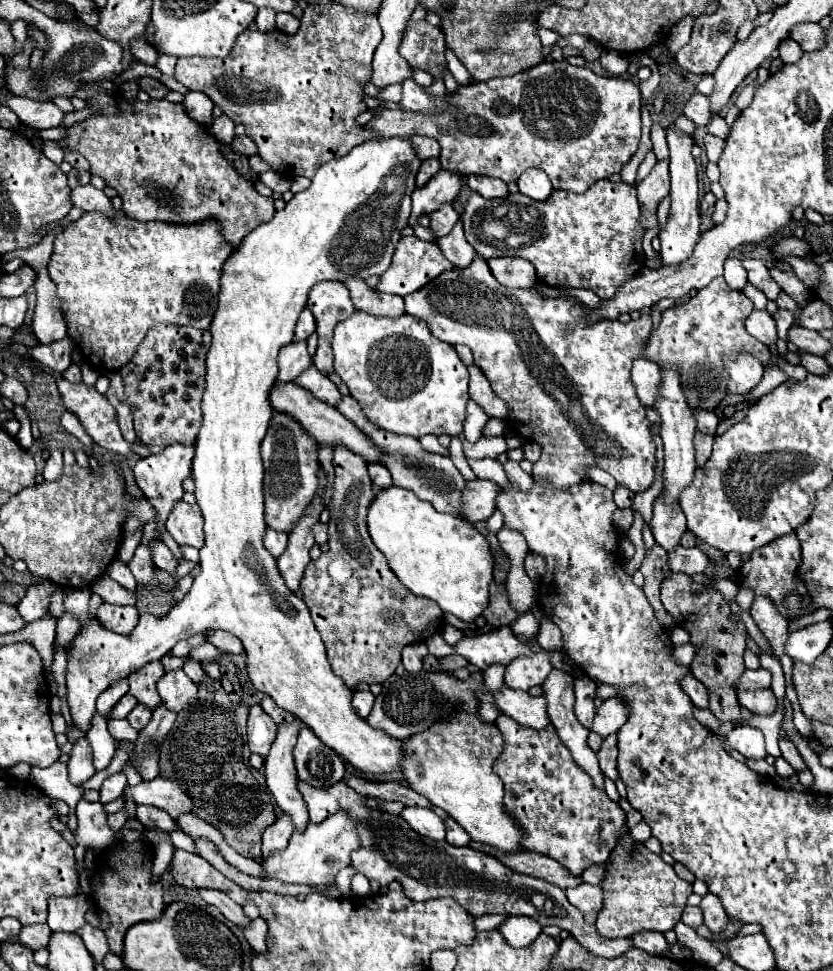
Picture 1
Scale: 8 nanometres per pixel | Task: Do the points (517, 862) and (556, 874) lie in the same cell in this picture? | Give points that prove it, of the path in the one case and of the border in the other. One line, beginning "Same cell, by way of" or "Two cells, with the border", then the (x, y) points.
Same cell, by way of (526, 861), (551, 864)

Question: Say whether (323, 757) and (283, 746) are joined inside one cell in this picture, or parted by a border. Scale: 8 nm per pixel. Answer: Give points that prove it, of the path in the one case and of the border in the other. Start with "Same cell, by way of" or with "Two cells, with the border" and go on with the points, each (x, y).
Two cells, with the border (300, 781), (297, 769), (295, 768), (294, 747), (297, 743), (297, 738), (300, 729), (302, 728), (302, 725)

